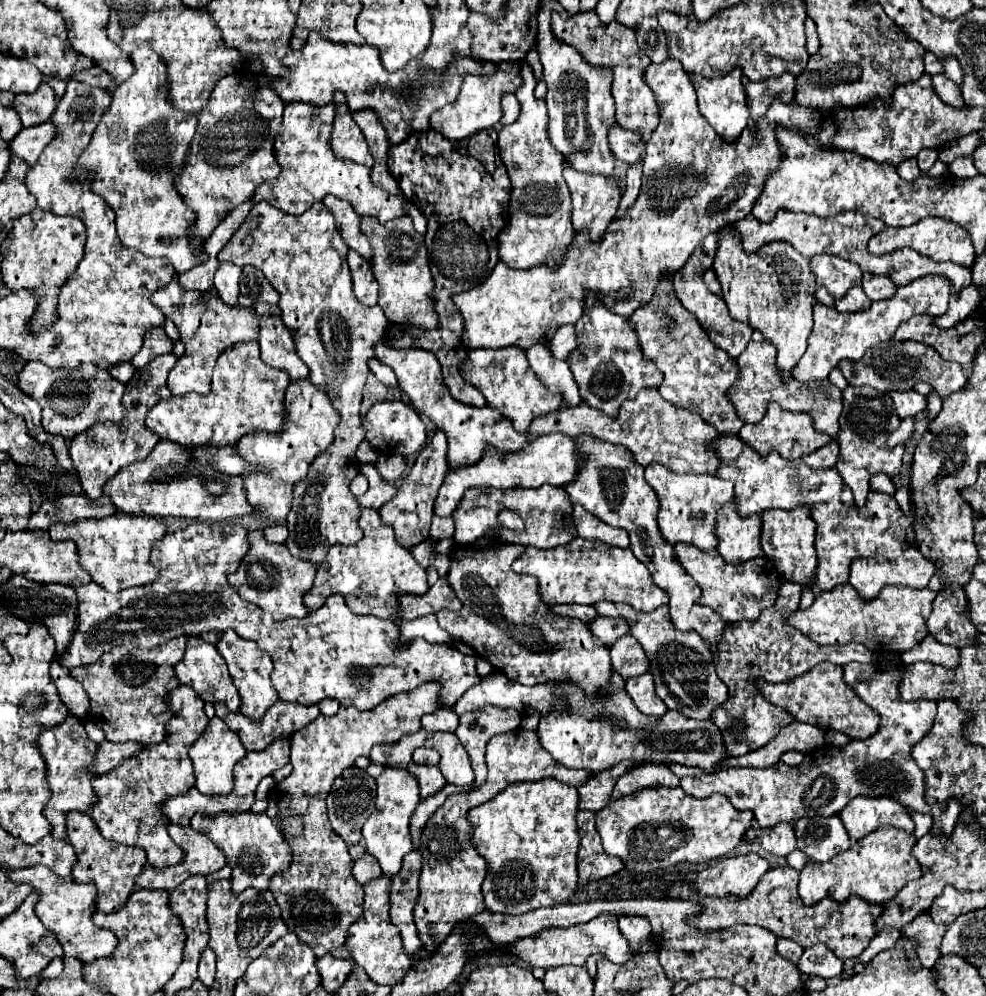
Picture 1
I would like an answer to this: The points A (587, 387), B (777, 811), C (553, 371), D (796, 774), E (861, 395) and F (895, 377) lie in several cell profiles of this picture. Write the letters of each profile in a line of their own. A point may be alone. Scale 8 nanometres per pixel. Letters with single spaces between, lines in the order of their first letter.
A
B D
C
E
F

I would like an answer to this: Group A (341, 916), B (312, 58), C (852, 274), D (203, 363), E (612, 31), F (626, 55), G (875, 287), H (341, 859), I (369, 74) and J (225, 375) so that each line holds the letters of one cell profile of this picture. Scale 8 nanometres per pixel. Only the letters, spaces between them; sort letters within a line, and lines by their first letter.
A H
B I
C
D
E F
G
J

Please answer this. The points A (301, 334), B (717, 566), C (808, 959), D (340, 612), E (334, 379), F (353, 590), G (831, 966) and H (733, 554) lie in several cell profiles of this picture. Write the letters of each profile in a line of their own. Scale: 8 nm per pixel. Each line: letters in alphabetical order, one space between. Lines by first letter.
A E
B
C G
D
F
H

